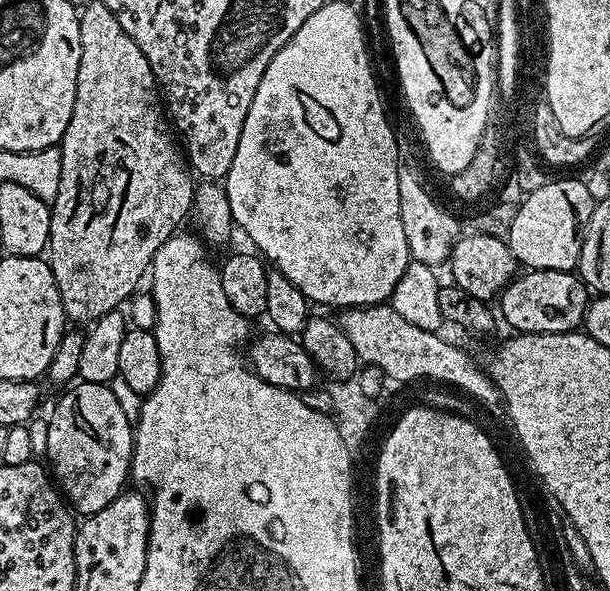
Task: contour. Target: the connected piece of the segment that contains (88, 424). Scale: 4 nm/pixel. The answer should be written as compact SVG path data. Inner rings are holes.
M79 380L62 392L64 394L55 406L55 418L49 421L45 458L66 501L76 511L79 509L80 515L96 514L124 493L126 486L123 485L127 478L129 482L133 424L125 418L121 405L107 384Z

